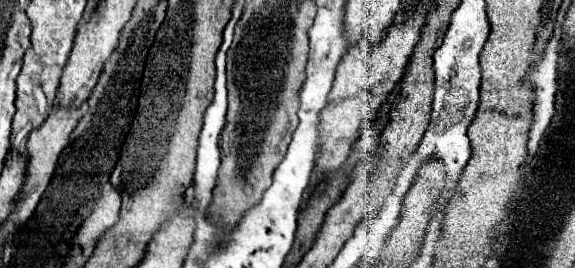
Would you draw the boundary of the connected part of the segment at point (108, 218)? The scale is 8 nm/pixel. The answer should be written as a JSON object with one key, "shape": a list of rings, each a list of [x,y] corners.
{"shape":[[[106,186],[96,202],[90,218],[74,236],[74,246],[96,246],[98,240],[116,224],[120,210],[120,190]]]}

